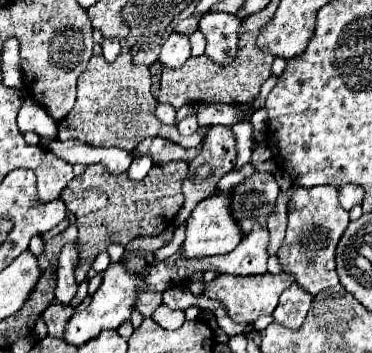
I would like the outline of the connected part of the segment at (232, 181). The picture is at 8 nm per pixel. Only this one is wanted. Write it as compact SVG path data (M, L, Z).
M245 163L239 171L231 171L231 173L227 173L219 183L217 183L217 191L229 191L231 187L235 187L239 181L243 181L245 179L245 171L255 171L249 163Z

